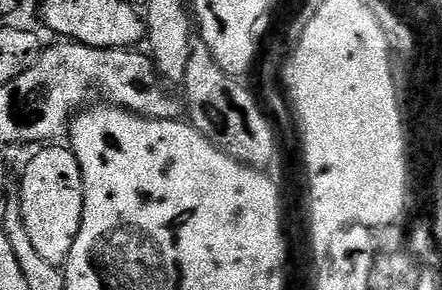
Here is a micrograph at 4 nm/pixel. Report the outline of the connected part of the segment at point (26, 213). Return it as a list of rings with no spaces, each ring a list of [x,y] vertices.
[[[48,145],[37,150],[40,152],[25,165],[18,202],[34,250],[44,260],[50,261],[50,265],[63,268],[70,257],[70,249],[74,249],[78,229],[82,225],[84,186],[82,169],[74,153],[67,146],[56,146],[60,145]]]

